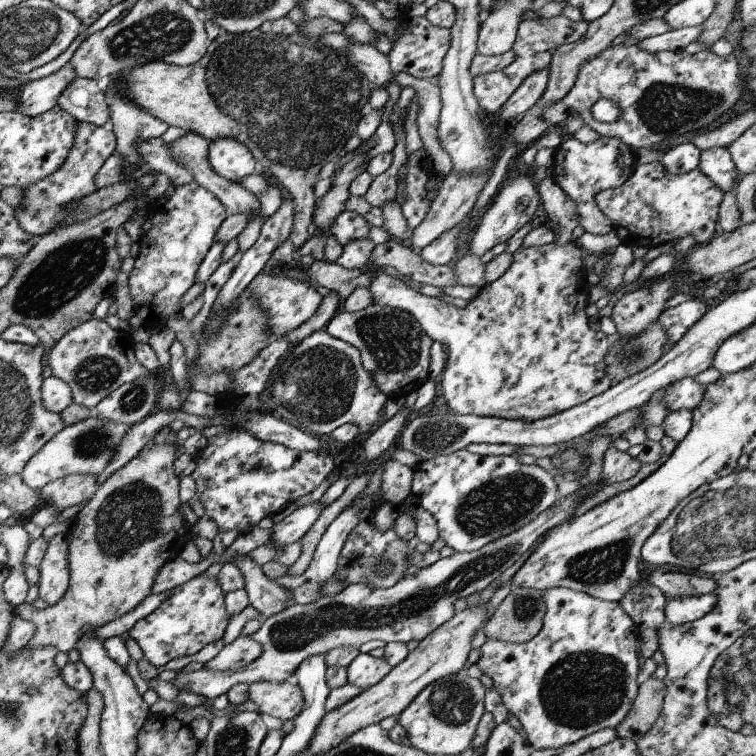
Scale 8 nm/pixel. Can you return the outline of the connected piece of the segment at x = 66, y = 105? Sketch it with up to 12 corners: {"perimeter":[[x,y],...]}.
{"perimeter":[[75,77],[56,104],[77,122],[108,127],[95,79]]}

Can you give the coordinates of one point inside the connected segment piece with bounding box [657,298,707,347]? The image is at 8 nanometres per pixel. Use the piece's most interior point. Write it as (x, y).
(674, 320)

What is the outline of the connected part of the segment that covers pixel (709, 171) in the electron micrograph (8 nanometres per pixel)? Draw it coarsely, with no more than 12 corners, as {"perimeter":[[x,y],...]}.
{"perimeter":[[726,148],[699,153],[696,166],[722,194],[736,168]]}

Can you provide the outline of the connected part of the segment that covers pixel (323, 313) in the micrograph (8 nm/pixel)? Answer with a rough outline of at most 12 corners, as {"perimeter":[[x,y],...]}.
{"perimeter":[[338,295],[323,297],[305,322],[285,333],[294,345],[318,331],[333,316]]}

